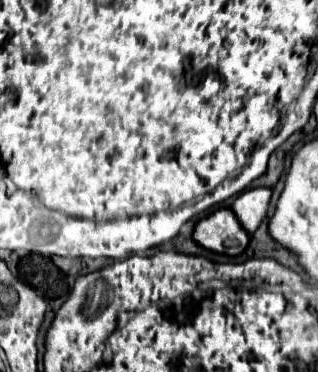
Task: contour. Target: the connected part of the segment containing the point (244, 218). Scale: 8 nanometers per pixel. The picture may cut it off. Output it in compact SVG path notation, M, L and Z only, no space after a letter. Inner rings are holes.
M252 188L252 190L242 192L234 200L234 204L230 206L232 212L236 214L238 222L242 224L242 228L248 234L252 234L260 226L262 218L266 216L270 196L272 196L272 190L270 188Z

